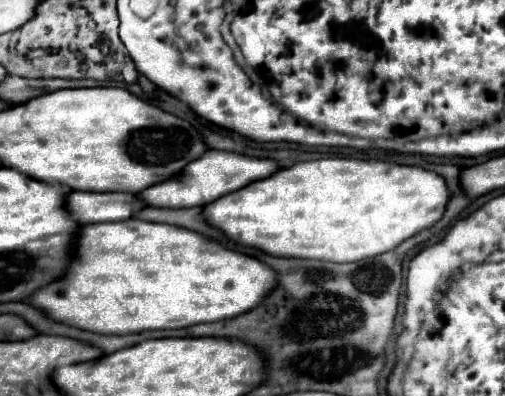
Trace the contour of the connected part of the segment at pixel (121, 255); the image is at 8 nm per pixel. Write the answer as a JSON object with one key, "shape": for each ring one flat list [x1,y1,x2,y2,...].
{"shape":[[134,218,124,222,90,224,82,228,82,252,78,252,78,264,70,268,70,276,66,276,66,280,58,280,58,284,50,284,46,292,38,292,34,300,26,302,40,308,50,318,82,330,100,334,128,334,186,328,202,322,234,318,250,308,256,308,270,292,276,290,276,286,278,272,270,264,230,250,200,232]]}

